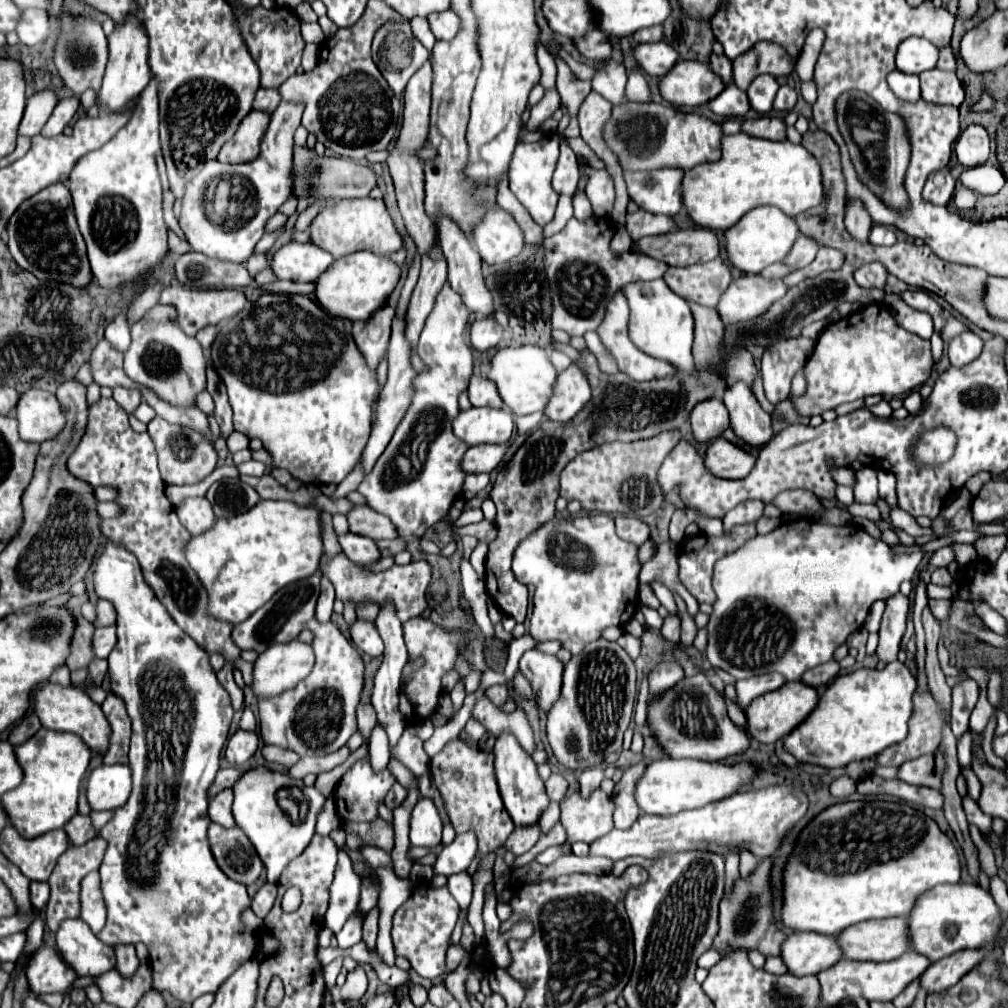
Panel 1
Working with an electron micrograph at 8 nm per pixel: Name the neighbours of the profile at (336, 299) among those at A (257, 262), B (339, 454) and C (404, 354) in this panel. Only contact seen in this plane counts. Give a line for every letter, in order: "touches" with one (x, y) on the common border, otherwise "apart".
A: apart
B: touches (328, 312)
C: apart

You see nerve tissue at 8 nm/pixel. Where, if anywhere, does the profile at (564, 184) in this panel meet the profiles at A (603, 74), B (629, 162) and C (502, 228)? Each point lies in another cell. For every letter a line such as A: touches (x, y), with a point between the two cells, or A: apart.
A: apart
B: apart
C: apart

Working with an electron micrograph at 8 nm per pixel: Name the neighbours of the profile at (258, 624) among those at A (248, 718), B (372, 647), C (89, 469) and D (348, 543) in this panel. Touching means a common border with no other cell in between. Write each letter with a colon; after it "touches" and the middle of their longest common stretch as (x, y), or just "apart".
A: apart
B: apart
C: touches (234, 640)
D: apart

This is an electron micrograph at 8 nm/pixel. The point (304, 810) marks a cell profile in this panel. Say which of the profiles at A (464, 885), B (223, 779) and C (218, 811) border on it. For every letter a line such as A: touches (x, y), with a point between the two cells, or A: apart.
A: apart
B: touches (239, 777)
C: touches (231, 806)

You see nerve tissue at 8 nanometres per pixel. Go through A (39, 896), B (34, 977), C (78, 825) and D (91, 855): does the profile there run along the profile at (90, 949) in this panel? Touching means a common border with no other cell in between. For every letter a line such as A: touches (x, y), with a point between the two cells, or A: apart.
A: apart
B: touches (67, 963)
C: apart
D: touches (65, 919)

